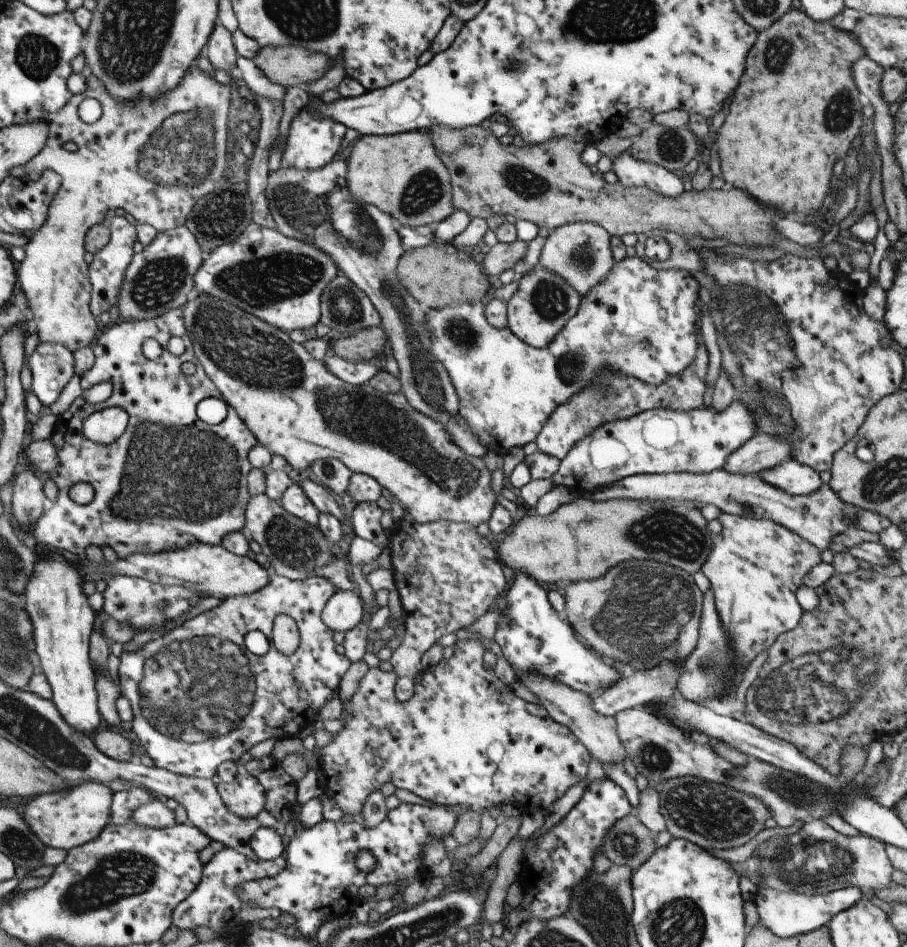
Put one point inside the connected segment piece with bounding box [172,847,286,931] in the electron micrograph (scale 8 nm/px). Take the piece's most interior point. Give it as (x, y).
(214, 903)

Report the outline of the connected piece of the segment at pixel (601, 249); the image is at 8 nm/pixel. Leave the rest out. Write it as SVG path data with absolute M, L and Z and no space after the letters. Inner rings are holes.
M583 221L558 226L546 236L537 265L558 274L580 296L583 296L607 276L614 263L610 249L610 237L602 226L595 223Z

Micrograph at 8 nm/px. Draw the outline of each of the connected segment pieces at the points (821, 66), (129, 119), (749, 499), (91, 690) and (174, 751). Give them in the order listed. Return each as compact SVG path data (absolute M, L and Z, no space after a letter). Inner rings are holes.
M795 8L757 32L755 42L747 51L737 92L729 104L729 114L716 135L711 135L721 160L723 180L735 188L747 190L759 204L773 206L787 214L817 211L829 193L827 182L833 164L843 159L864 119L861 115L864 99L851 74L852 64L861 57L865 57L864 50L853 32L842 31L830 21L811 20Z
M194 61L174 89L150 101L116 101L106 93L103 83L89 75L85 90L71 97L49 118L46 143L22 167L27 181L36 182L44 170L52 170L59 175L60 183L41 229L23 247L26 256L17 266L19 287L28 296L32 330L37 332L38 343L59 343L73 352L91 347L97 337L101 326L90 310L89 265L83 261L83 254L87 230L101 224L107 210L114 208L119 213L128 212L137 222L151 224L157 233L162 233L183 225L193 204L215 188L225 170L230 96L229 84L215 81L199 70ZM85 98L95 98L101 108L99 118L90 124L83 123L77 115L77 105Z
M712 470L708 473L655 473L652 475L635 475L610 485L591 490L591 501L608 501L611 499L633 499L638 501L703 502L714 504L721 513L727 515L747 515L756 519L771 519L787 530L798 534L810 542L819 553L827 549L832 536L854 526L857 508L843 504L829 488L823 476L822 485L806 495L790 495L774 486L765 484L757 475L736 475L726 470Z
M48 552L46 557L39 558L25 596L27 612L31 614L32 647L40 658L43 674L52 690L50 701L55 705L64 722L82 733L94 728L99 729L99 720L101 720L94 685L94 670L93 666L89 666L89 658L87 658L87 640L93 630L93 612L87 604L87 597L81 592L81 576L75 564L57 552Z
M272 574L269 577L267 586L253 594L227 597L220 601L220 603L206 610L203 613L183 622L170 631L164 632L161 636L155 636L153 640L139 646L135 650L129 652L123 651L119 659L117 667L117 682L120 694L125 697L132 708L132 730L137 735L137 740L141 748L145 750L145 754L152 760L153 764L160 769L168 770L176 775L183 775L186 777L199 777L202 779L215 779L216 768L220 762L233 761L235 762L243 752L248 752L255 744L259 744L262 740L267 740L271 736L278 739L286 737L295 737L300 730L306 726L312 725L313 721L318 718L318 710L331 698L332 694L337 693L338 684L347 670L350 662L345 655L338 654L335 649L334 638L335 632L328 629L323 624L320 614L324 604L330 599L330 596L336 591L336 588L329 582L329 579L324 577L307 576L301 580L291 580L279 575ZM277 614L286 614L289 618L295 621L299 633L299 643L292 654L285 656L273 647L270 640L270 629L273 618ZM251 630L259 630L269 640L267 652L263 655L253 655L246 651L242 646L243 636Z

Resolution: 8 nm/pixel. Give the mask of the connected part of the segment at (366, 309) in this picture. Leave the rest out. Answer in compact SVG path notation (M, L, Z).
M335 275L320 294L319 322L330 328L335 337L348 337L362 328L380 326L380 316L367 295L359 290L348 278Z

